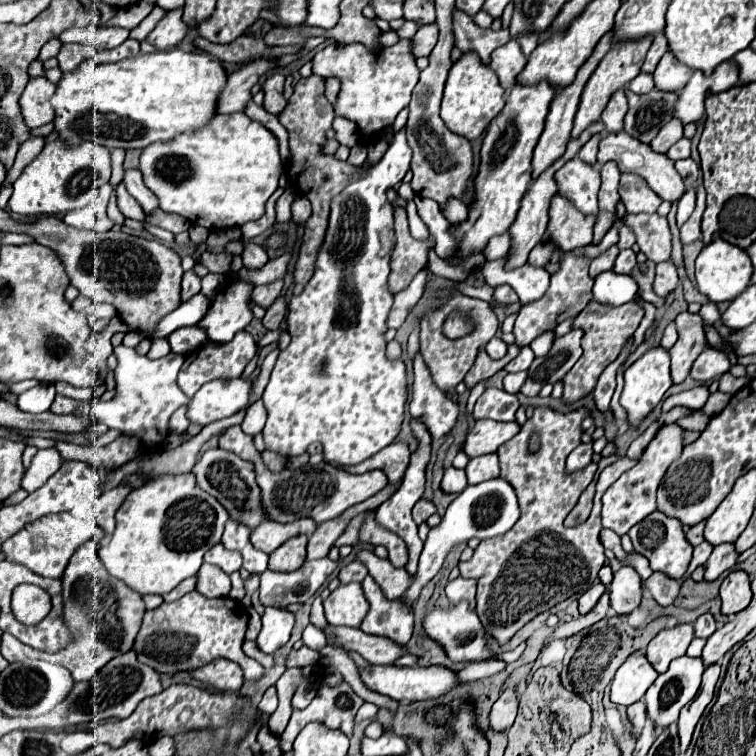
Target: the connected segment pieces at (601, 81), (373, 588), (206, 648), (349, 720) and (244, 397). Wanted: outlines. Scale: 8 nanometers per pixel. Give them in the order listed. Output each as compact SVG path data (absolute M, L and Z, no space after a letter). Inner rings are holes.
M642 37L640 41L618 41L612 45L612 49L608 51L608 55L600 61L598 69L592 73L592 77L588 79L586 87L584 87L584 93L582 93L582 99L580 99L580 107L578 107L578 113L576 113L576 119L574 119L574 129L572 129L572 137L578 137L588 125L596 123L598 117L602 115L610 95L618 89L624 89L638 73L640 73L640 67L644 63L644 57L652 45L652 37Z
M367 575L362 581L364 597L370 603L370 609L360 623L360 629L370 635L388 637L396 645L406 645L412 637L414 617L412 611L400 605L400 599L388 601L382 595L382 589L376 585L376 581Z
M192 591L174 603L162 603L160 607L146 611L132 649L140 663L150 665L162 675L176 675L216 659L228 659L242 667L246 681L252 681L264 673L264 667L242 651L246 627L248 611L240 601L230 597L208 599L198 591Z
M318 677L316 683L318 683L318 695L306 709L292 713L290 723L282 733L280 745L284 745L284 753L292 749L294 737L300 733L300 729L304 729L304 725L312 721L318 721L328 729L340 729L348 737L352 735L356 711L364 701L356 697L356 693L350 689L348 683L342 683L340 687L334 689L326 687L322 683L322 677Z
M258 371L246 381L242 377L226 381L216 379L206 383L188 403L188 419L196 425L208 425L212 421L230 417L248 405L250 385L256 379Z

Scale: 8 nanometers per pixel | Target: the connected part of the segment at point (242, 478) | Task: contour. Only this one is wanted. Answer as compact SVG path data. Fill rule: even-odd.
M214 447L214 449L208 449L202 453L202 457L192 467L192 473L196 477L196 485L200 485L200 489L206 489L206 493L216 497L226 507L226 511L230 513L230 519L240 521L250 529L254 529L258 523L266 521L266 515L260 505L260 487L256 485L252 463L240 459L232 451Z

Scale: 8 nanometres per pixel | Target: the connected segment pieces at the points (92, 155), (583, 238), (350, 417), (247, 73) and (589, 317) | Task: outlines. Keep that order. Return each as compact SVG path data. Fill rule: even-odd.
M50 141L44 145L40 155L22 171L14 183L10 197L10 209L18 215L40 217L60 215L72 209L80 209L98 197L98 187L110 181L110 151L98 143L82 141L74 147L66 141Z
M556 195L550 205L550 223L544 241L562 241L562 251L572 251L576 247L588 245L592 241L594 217L572 209L564 197Z
M404 129L400 133L394 135L394 141L392 145L388 147L388 151L384 153L384 157L366 171L364 177L360 177L358 181L352 181L350 185L344 187L342 193L338 193L334 199L332 199L332 207L330 207L330 219L328 219L328 229L326 229L326 237L324 237L324 243L320 245L318 249L318 257L316 257L316 265L314 265L314 275L312 279L308 281L308 285L304 287L304 291L300 295L294 295L290 297L288 301L288 315L286 315L286 325L288 325L288 333L292 337L290 345L280 351L278 355L278 361L272 369L272 375L270 375L270 381L266 385L266 391L262 395L262 401L264 401L264 407L268 411L268 421L266 421L266 427L264 427L264 441L268 445L270 451L276 451L284 457L294 457L294 455L302 455L310 443L316 443L320 441L322 447L324 447L324 461L326 463L336 463L336 465L358 465L362 461L366 461L368 457L376 455L378 451L382 451L386 445L390 445L396 435L400 433L400 425L404 421L404 411L406 411L406 403L408 403L408 391L406 391L406 385L408 385L408 379L406 379L406 363L402 359L386 359L386 331L388 331L388 325L386 325L386 319L390 315L390 307L392 307L392 301L394 301L394 295L390 293L390 287L388 287L388 273L390 273L390 255L392 255L392 249L396 245L396 237L394 237L394 207L392 203L388 203L386 199L386 191L392 189L396 183L400 183L410 167L410 157L412 157L412 149L408 147L406 143L406 133Z
M266 57L260 61L252 61L240 67L238 71L230 73L228 85L224 87L224 93L220 93L220 101L216 105L216 113L234 113L234 111L244 111L244 105L248 99L252 99L250 89L252 85L258 83L262 73L268 73L274 69L274 63L268 61Z
M590 301L584 311L574 319L572 329L582 329L582 357L576 361L576 365L566 373L566 377L562 379L564 385L564 393L562 393L562 401L566 405L572 405L576 401L580 401L582 397L590 395L596 387L598 377L602 375L602 371L616 361L616 357L622 353L626 341L632 337L634 329L632 327L632 305L620 305L620 307L610 307L610 305L600 305L596 301Z

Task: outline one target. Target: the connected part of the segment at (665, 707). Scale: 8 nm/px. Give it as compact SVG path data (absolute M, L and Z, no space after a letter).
M678 657L670 663L670 669L662 675L658 675L658 679L652 683L652 687L648 689L648 693L644 695L644 703L648 707L648 719L654 723L656 733L660 733L662 729L666 729L668 725L678 721L680 709L694 699L698 687L700 687L700 679L702 679L704 667L700 659L692 659L692 657Z

